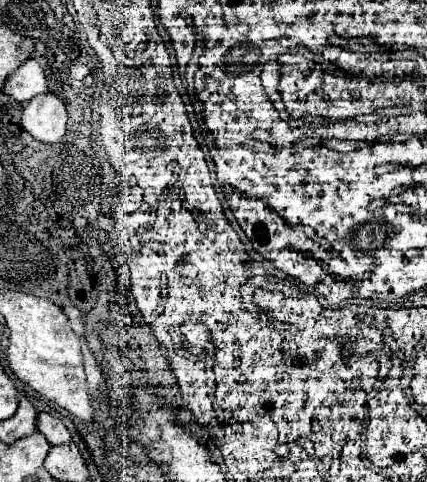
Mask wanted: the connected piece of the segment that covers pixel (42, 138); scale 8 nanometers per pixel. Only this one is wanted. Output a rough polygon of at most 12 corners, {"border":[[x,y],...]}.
{"border":[[55,94],[23,108],[23,128],[39,142],[61,142],[67,112]]}

